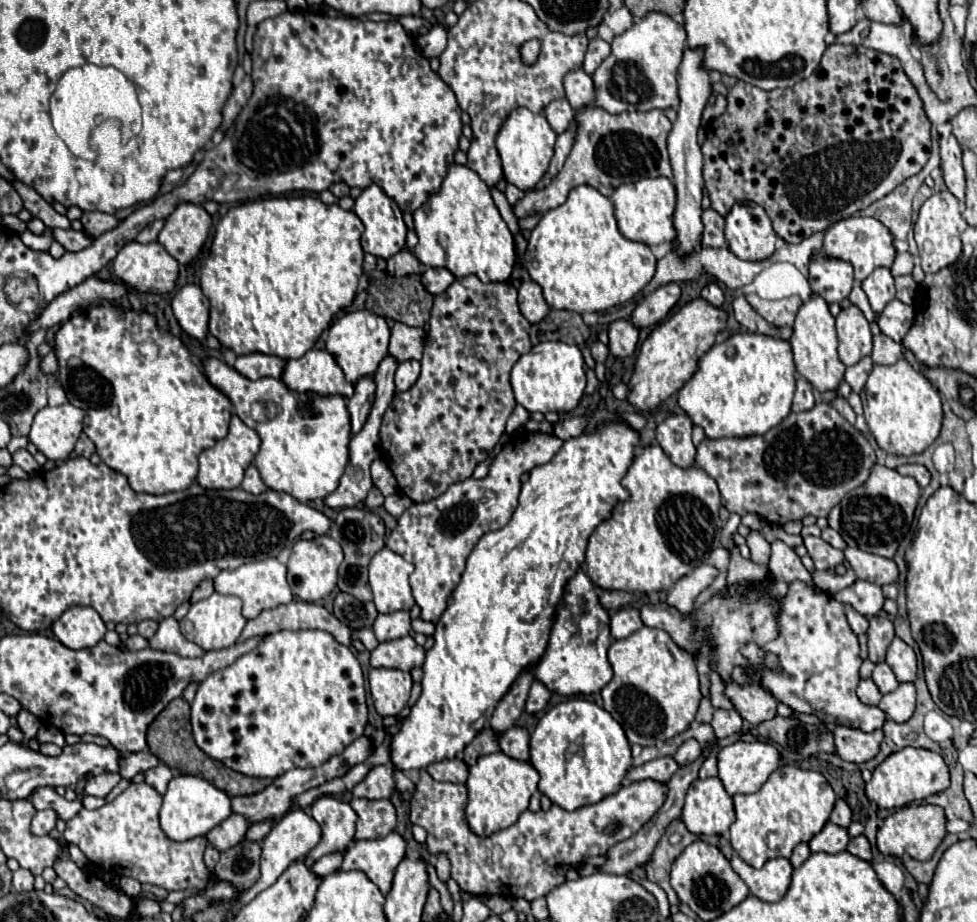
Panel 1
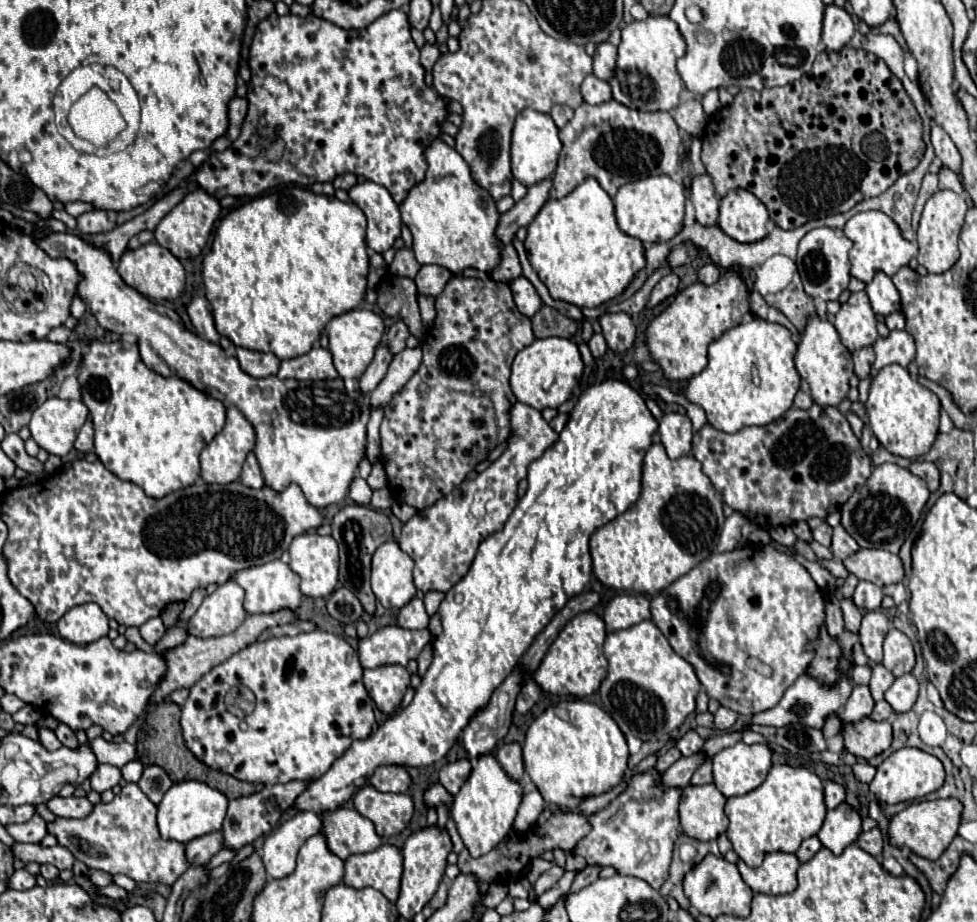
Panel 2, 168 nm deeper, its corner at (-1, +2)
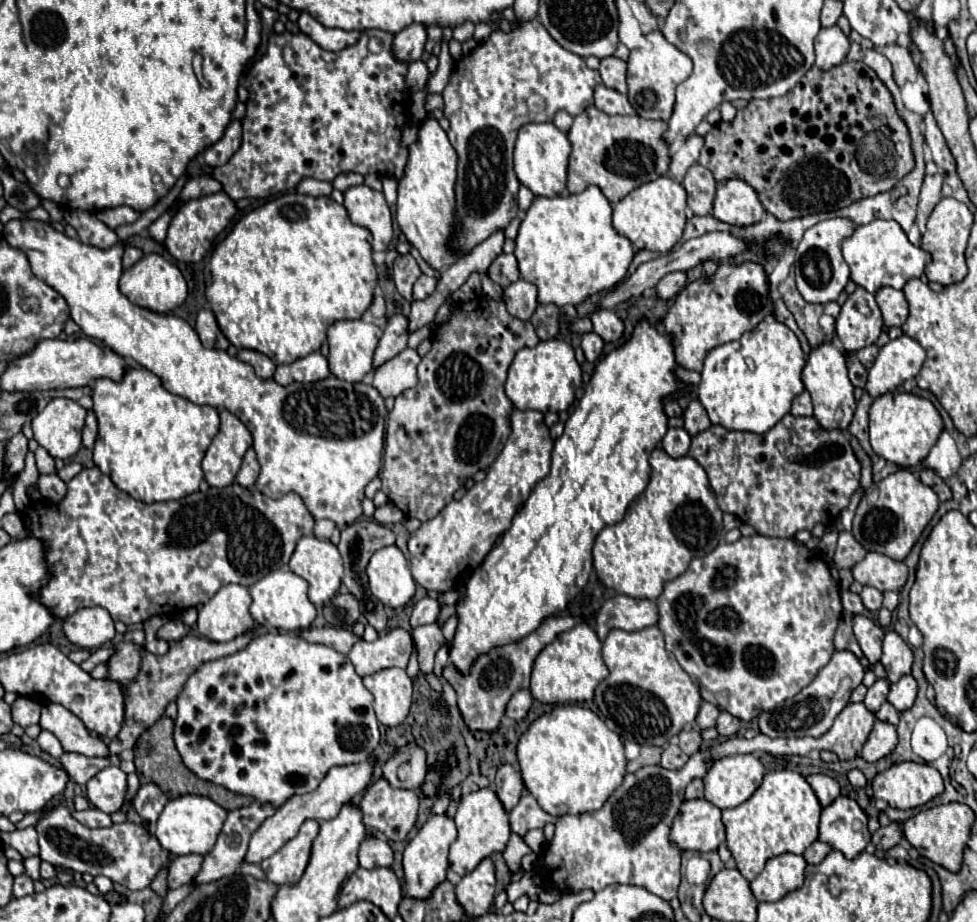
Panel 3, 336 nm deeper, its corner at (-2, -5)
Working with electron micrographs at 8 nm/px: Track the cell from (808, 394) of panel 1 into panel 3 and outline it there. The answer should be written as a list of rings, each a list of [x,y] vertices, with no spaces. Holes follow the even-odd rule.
[[[801,392],[795,400],[793,400],[793,408],[791,408],[793,416],[813,416],[813,406],[811,406],[811,398],[809,392]]]

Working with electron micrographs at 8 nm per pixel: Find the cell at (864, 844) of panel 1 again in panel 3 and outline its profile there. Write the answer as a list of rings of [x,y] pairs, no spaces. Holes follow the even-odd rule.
[[[889,822],[887,826],[881,826],[881,828],[873,834],[873,840],[871,840],[871,842],[873,842],[873,844],[881,844],[883,850],[889,850],[889,848],[893,848],[895,844],[899,844],[901,838],[903,838],[903,834],[901,834],[899,822]]]

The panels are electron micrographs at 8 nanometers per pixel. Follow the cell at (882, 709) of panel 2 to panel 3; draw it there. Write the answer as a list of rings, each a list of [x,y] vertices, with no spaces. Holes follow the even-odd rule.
[[[885,702],[883,706],[881,706],[881,710],[879,710],[879,720],[883,720],[883,722],[889,722],[889,724],[899,724],[899,712],[889,704],[889,702]]]

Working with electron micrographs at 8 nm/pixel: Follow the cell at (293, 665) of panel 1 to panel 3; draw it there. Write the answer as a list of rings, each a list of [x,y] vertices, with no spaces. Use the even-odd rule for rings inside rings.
[[[265,632],[261,636],[255,636],[243,650],[219,658],[219,660],[211,660],[205,662],[203,666],[199,666],[199,670],[195,670],[195,674],[191,674],[177,698],[177,718],[175,718],[175,746],[177,752],[181,754],[183,764],[197,776],[203,780],[209,780],[213,784],[219,784],[235,794],[245,794],[245,796],[253,796],[255,800],[263,802],[263,804],[271,804],[275,808],[283,806],[291,796],[295,794],[307,794],[311,790],[315,790],[319,786],[319,782],[325,778],[325,774],[333,768],[333,766],[349,766],[349,764],[359,764],[365,762],[375,748],[379,746],[379,724],[373,712],[373,698],[371,692],[363,686],[361,676],[355,672],[351,660],[345,654],[335,652],[333,648],[325,646],[325,644],[313,644],[307,642],[305,638],[299,638],[297,634],[273,634],[273,632]]]

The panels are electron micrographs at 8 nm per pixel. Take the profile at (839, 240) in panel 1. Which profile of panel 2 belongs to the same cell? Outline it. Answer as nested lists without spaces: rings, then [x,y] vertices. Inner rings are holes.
[[[882,211],[858,213],[846,221],[842,231],[854,243],[852,255],[850,255],[852,277],[856,277],[864,283],[870,283],[874,273],[878,273],[878,271],[884,271],[888,277],[892,277],[898,269],[908,265],[908,261],[918,253],[918,249],[900,235],[898,225],[888,215],[884,215]]]

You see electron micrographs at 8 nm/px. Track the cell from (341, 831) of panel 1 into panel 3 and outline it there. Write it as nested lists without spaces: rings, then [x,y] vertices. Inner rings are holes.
[[[371,834],[365,838],[365,842],[359,848],[359,864],[361,868],[367,868],[367,870],[373,870],[379,866],[389,868],[393,864],[393,850],[383,838]]]

